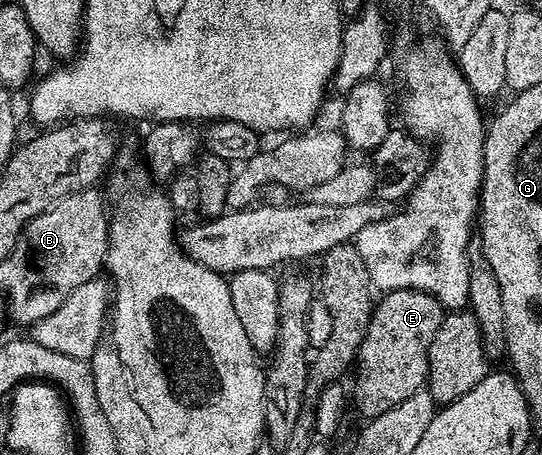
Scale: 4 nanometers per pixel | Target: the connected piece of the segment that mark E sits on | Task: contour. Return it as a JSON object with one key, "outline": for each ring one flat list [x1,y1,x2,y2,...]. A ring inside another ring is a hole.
{"outline":[[403,288,402,290,394,290,393,292,384,292,383,295,375,301,372,317,370,318,370,326,366,330,366,338,360,347,360,355,358,357,358,367,356,372,356,400,354,396,354,404,360,407,360,412,364,418,371,418,378,414,386,414,386,410,394,410,394,406,398,406,398,402,406,402,406,398,410,398,410,394,421,391,425,387,428,379,428,351,430,350,430,342,434,342,434,334,438,334,438,326,442,326,446,309,443,304,436,301,435,296,431,296,429,292,419,292,413,288]]}

